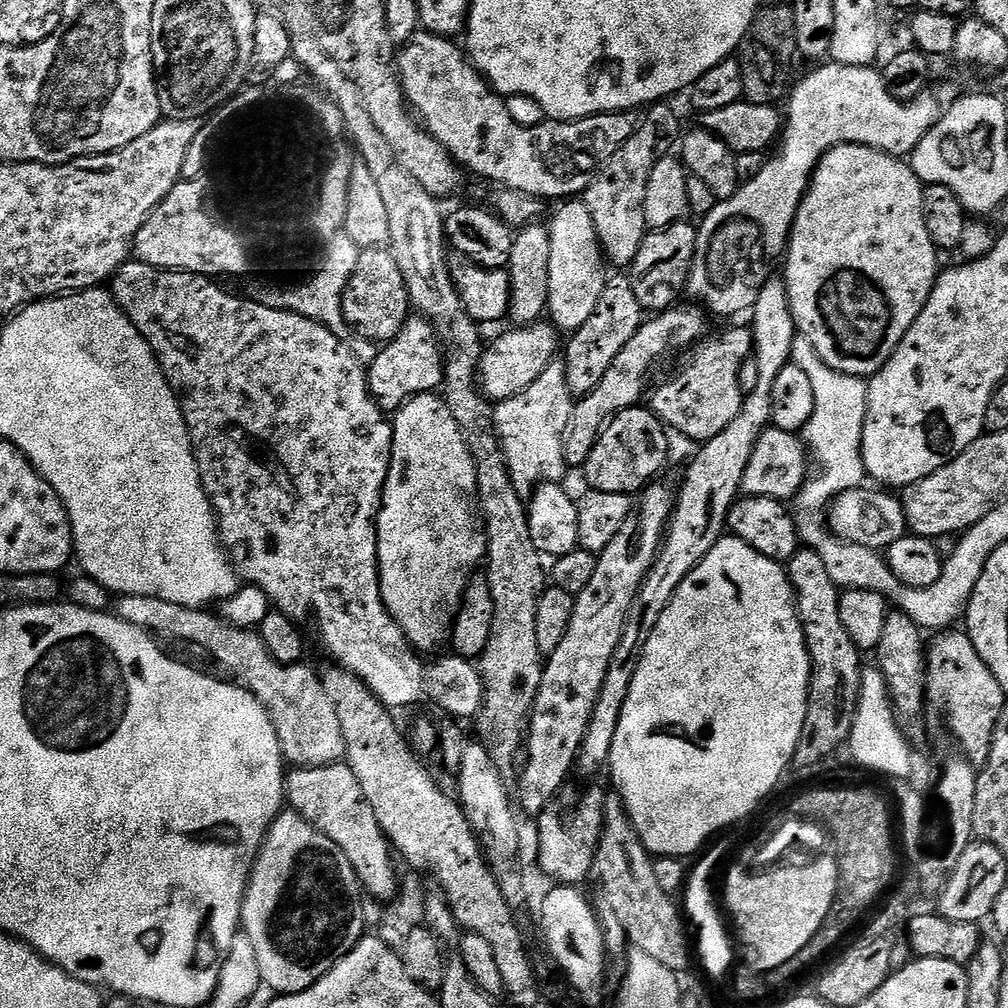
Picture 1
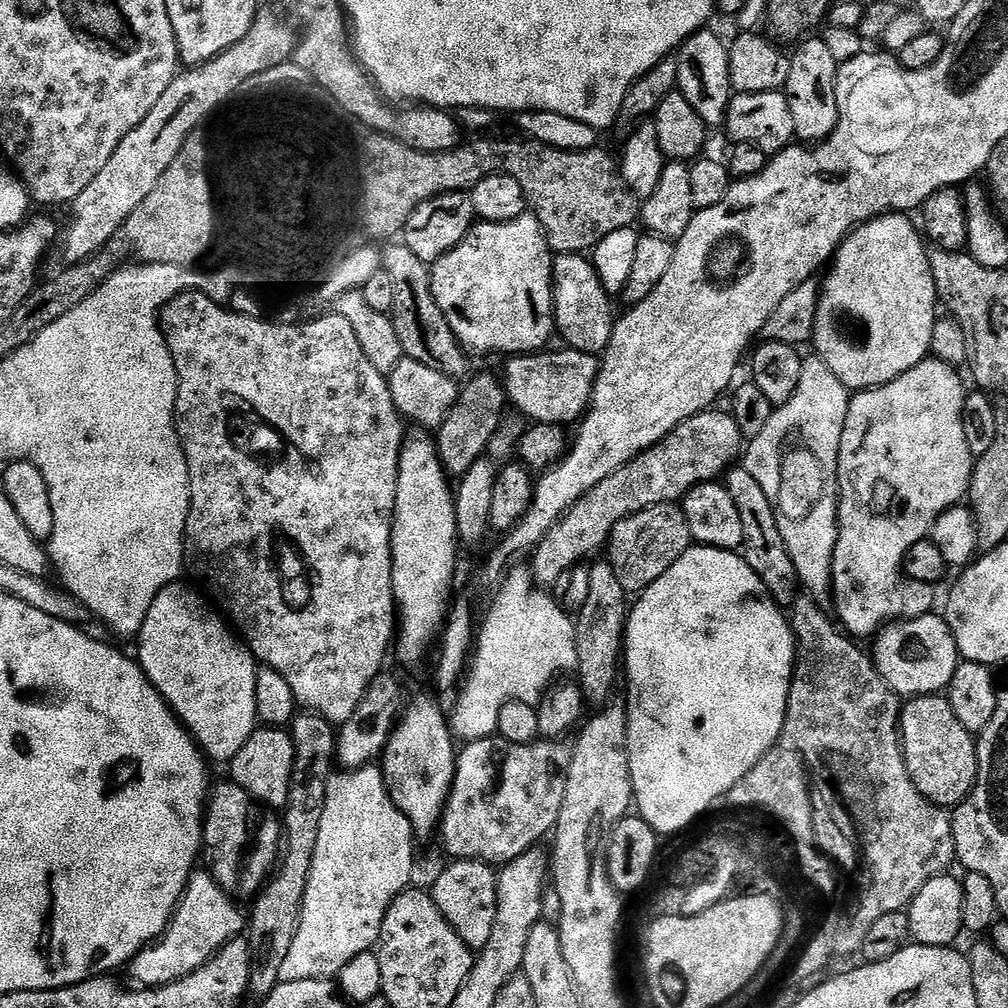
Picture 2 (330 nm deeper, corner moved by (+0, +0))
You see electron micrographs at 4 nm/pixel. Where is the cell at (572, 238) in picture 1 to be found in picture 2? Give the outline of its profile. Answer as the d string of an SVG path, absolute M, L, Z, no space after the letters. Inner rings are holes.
M561 253L553 261L553 296L559 335L569 347L598 356L612 337L615 317L611 297L601 284L591 261L579 253Z

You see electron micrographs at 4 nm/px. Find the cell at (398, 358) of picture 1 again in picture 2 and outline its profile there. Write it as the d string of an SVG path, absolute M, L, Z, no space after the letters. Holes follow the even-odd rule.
M525 214L501 224L473 223L464 241L431 265L433 298L445 312L454 338L465 352L531 354L547 349L549 338L557 331L553 261L554 253L548 247L542 226L535 216Z

